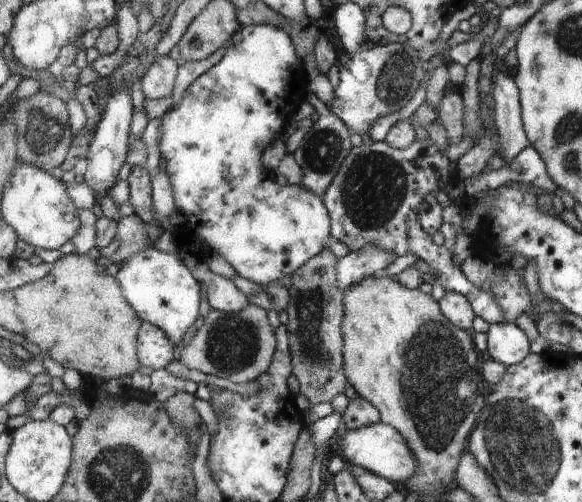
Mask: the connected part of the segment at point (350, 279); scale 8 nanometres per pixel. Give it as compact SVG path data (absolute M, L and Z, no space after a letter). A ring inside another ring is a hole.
M368 245L360 251L350 251L346 257L337 260L335 274L337 288L344 292L352 286L362 283L376 272L395 262L396 256L392 252L385 252L382 248Z

